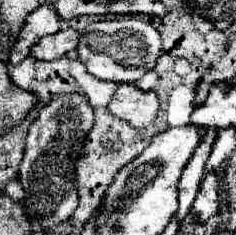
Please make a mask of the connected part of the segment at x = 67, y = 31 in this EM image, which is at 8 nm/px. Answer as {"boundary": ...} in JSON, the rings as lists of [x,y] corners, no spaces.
{"boundary":[[[64,28],[56,34],[44,36],[30,48],[30,58],[34,60],[56,60],[58,56],[76,50],[78,46],[78,32],[72,28]]]}

